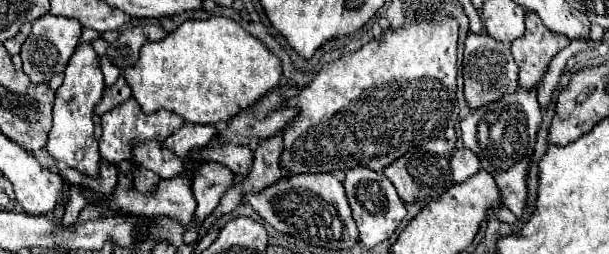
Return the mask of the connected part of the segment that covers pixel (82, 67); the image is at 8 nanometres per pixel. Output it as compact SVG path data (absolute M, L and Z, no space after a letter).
M90 43L78 45L64 71L64 83L56 91L56 101L54 101L54 111L52 111L54 121L52 121L52 129L48 135L46 151L56 161L62 161L68 167L74 167L86 177L100 175L102 159L98 153L98 141L94 137L92 115L94 115L96 103L102 99L102 91L104 91L104 75L98 65L98 55L94 53Z

